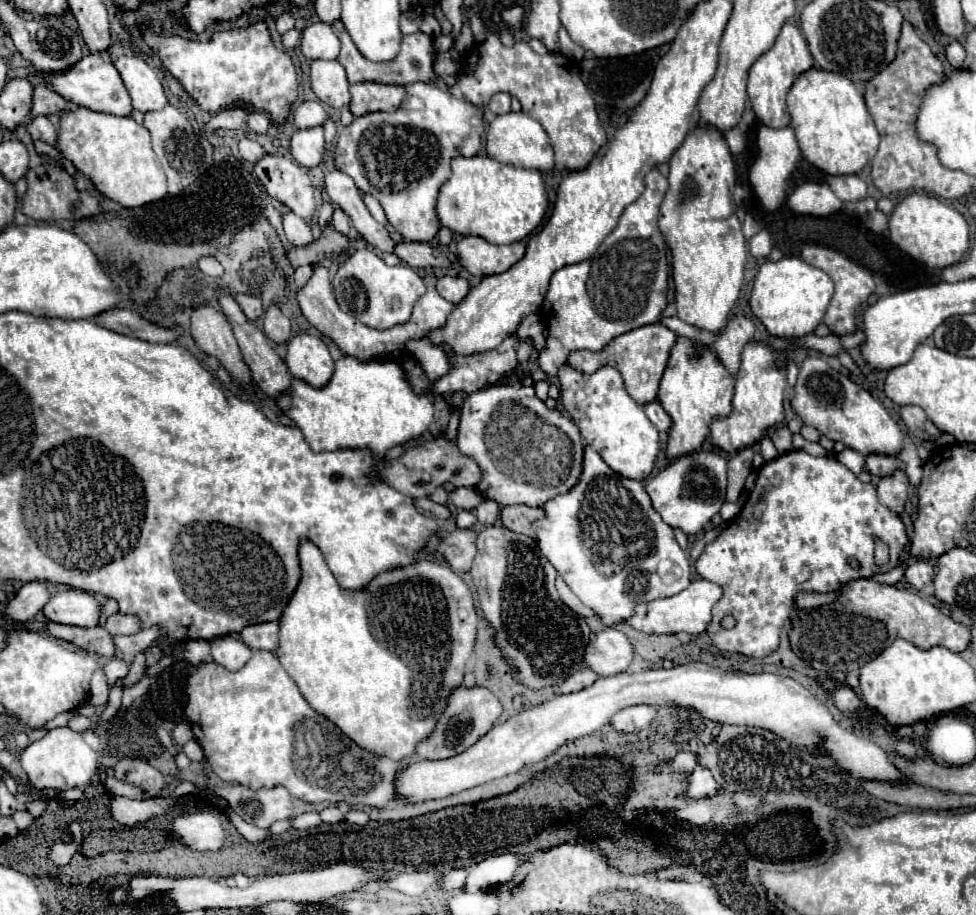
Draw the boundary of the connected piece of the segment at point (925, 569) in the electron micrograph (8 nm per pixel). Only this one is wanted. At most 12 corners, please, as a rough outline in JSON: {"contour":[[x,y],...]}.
{"contour":[[913,562],[905,572],[907,582],[921,590],[935,576],[933,564]]}

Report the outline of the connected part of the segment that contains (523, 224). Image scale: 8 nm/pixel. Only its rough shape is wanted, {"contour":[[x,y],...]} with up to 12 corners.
{"contour":[[453,158],[441,226],[491,244],[529,236],[549,198],[539,170]]}

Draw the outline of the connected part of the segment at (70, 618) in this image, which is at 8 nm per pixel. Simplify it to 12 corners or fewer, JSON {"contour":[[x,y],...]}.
{"contour":[[83,590],[57,592],[43,614],[69,626],[97,626],[101,604]]}

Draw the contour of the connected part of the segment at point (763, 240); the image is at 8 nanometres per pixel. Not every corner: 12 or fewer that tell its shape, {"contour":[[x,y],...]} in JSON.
{"contour":[[761,230],[749,240],[749,252],[755,258],[767,258],[771,238]]}

